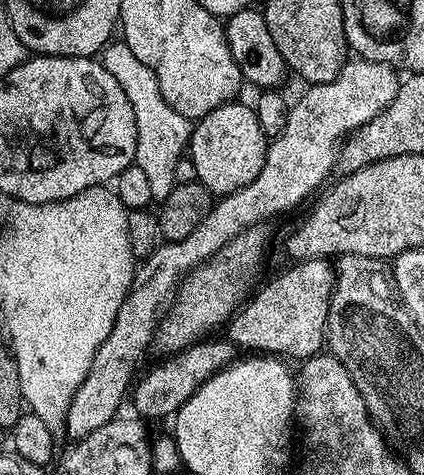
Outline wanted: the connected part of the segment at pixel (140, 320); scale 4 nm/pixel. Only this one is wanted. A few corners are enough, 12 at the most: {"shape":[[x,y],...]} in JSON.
{"shape":[[347,61],[269,139],[252,184],[135,269],[72,396],[71,439],[119,417],[182,279],[294,209],[400,74]]}

